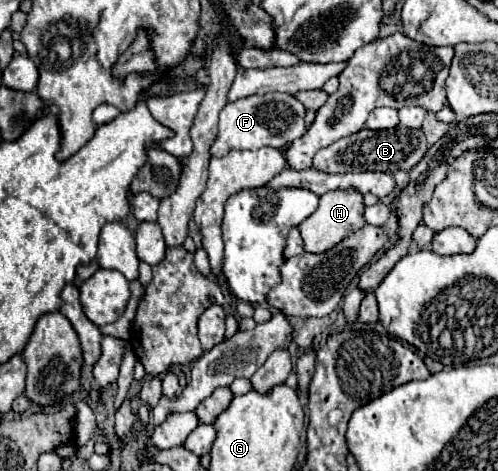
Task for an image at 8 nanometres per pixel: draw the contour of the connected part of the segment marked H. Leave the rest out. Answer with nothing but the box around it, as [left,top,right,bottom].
[299,188,365,254]

